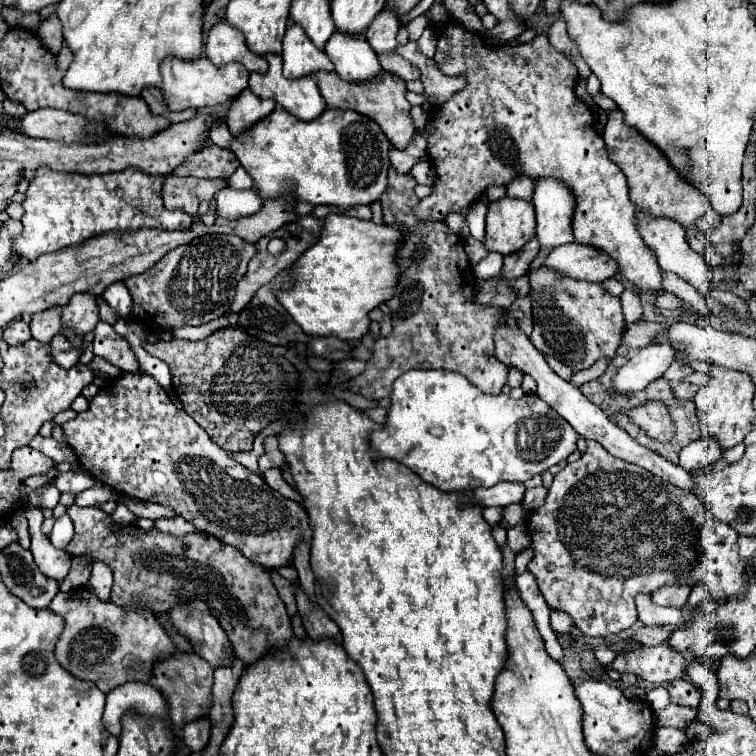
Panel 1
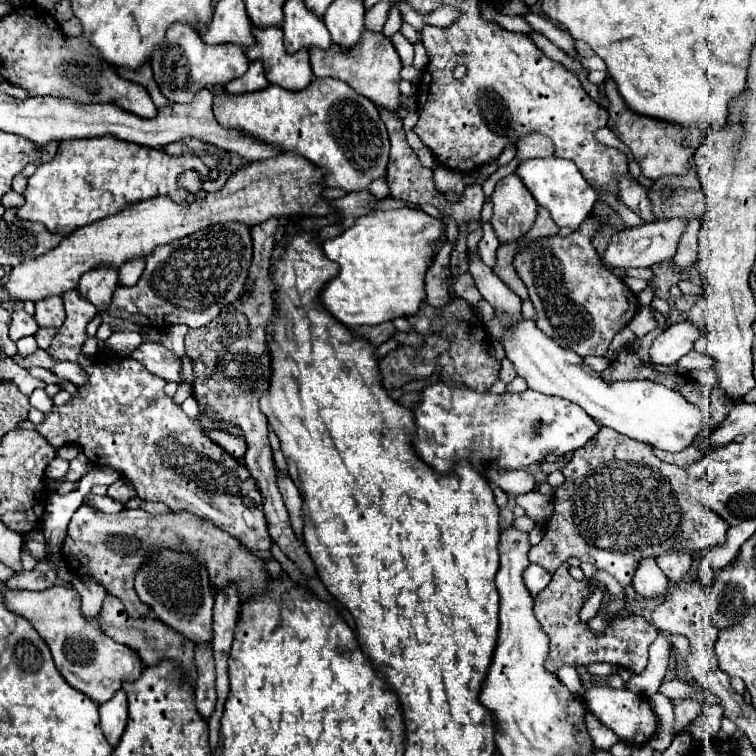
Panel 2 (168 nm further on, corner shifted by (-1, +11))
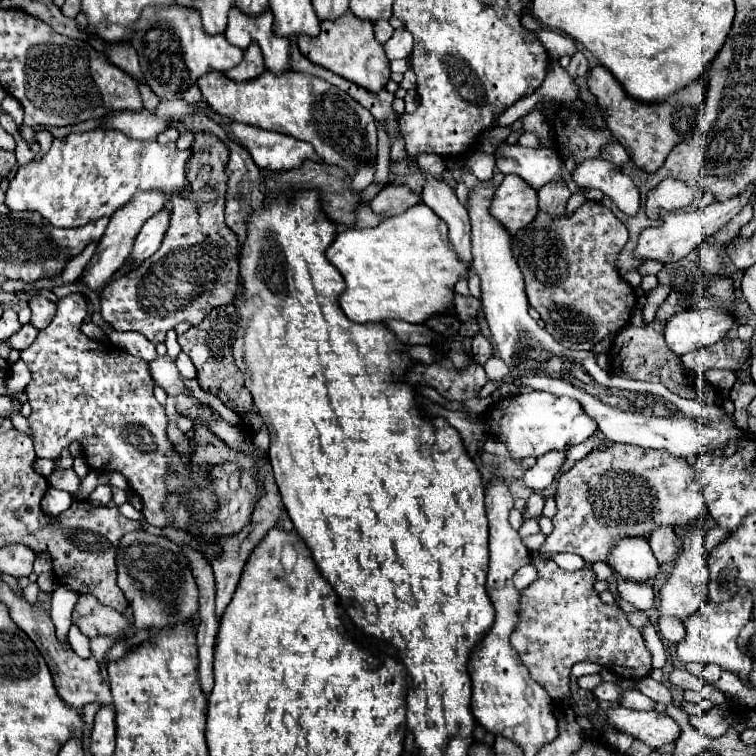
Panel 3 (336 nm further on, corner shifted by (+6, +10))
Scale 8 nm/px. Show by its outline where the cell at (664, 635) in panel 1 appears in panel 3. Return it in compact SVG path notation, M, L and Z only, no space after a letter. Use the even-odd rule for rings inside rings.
M702 525L692 527L684 537L682 537L682 553L678 555L676 563L674 563L674 571L670 575L670 579L662 585L660 589L660 603L656 607L660 617L676 617L680 621L688 619L690 615L694 615L708 599L708 555L704 551L704 537L706 537L706 529Z

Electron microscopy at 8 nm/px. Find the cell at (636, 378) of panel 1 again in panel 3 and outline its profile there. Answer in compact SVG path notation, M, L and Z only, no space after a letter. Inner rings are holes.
M714 307L680 311L666 323L664 339L674 355L684 355L722 341L722 333L730 329L730 321L734 321L734 315Z

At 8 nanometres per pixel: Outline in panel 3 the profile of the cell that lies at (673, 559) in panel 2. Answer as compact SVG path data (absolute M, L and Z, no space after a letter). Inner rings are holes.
M656 529L650 537L648 537L650 549L654 553L654 557L658 559L660 565L664 563L672 563L678 555L678 545L680 539L674 533L674 529Z

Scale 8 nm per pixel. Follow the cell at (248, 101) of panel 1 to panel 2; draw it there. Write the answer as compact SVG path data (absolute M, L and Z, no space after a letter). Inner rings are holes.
M259 60L249 64L249 70L245 72L245 76L239 76L237 80L231 80L229 84L225 84L225 92L229 94L245 94L245 92L257 92L267 88L269 82L265 78L263 72L263 64Z

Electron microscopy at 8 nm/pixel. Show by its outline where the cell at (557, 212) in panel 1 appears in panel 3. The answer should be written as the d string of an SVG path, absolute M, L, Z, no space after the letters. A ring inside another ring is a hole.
M502 143L496 149L496 167L504 175L516 173L536 191L546 183L562 179L562 159L550 147L528 149Z

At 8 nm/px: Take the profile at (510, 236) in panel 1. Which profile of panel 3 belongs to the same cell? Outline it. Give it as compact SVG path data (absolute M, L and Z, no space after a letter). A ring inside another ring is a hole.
M506 175L504 181L496 187L490 215L500 221L500 225L510 233L516 235L520 229L530 225L538 213L538 197L526 181L514 175Z

